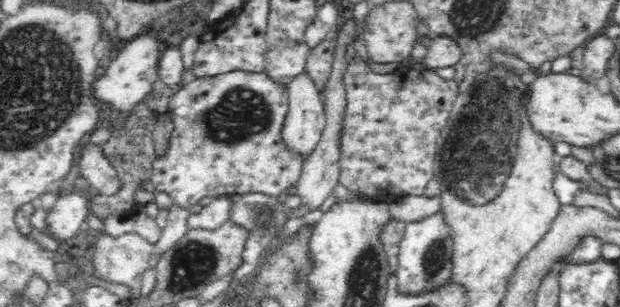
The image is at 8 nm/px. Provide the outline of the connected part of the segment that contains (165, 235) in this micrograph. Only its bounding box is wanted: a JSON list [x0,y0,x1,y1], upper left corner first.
[154,203,202,255]

